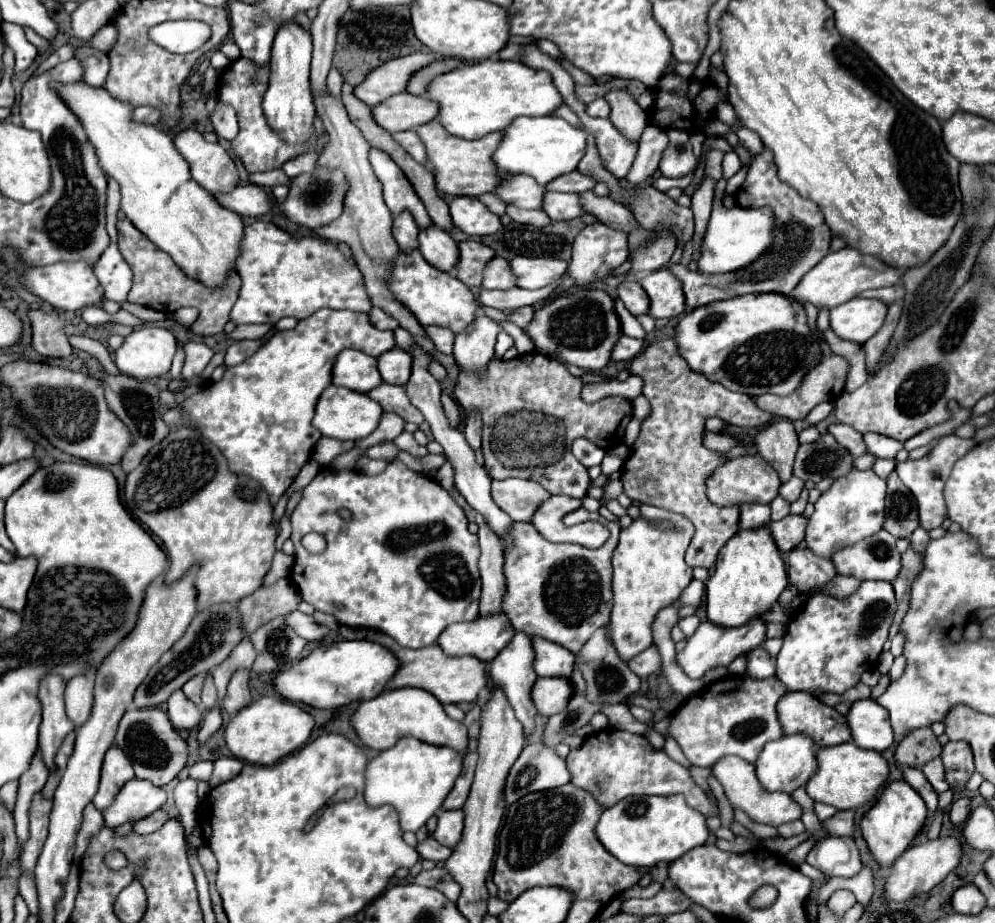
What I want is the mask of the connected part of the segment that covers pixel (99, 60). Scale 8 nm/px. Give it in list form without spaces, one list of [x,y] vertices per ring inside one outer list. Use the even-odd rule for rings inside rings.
[[[77,36],[69,38],[69,46],[75,50],[75,58],[85,68],[83,80],[91,86],[103,86],[107,72],[109,72],[109,58],[105,56],[105,52],[89,46],[85,40],[81,40]]]

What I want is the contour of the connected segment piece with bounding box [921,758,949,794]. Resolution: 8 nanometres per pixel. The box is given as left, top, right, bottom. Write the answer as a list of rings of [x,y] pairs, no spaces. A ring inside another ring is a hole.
[[[935,758],[933,762],[927,762],[921,772],[927,776],[927,780],[931,782],[931,786],[935,788],[937,794],[943,794],[949,786],[945,782],[945,772],[943,772],[943,764],[941,764],[941,758]]]

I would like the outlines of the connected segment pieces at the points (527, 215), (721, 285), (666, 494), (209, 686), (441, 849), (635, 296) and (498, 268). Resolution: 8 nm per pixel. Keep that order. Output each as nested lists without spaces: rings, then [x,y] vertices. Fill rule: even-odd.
[[[507,204],[507,214],[519,224],[533,224],[533,226],[547,226],[551,218],[543,210],[523,210],[517,206]]]
[[[763,150],[761,156],[755,156],[755,164],[751,164],[751,172],[747,174],[745,184],[735,194],[737,204],[743,208],[761,208],[771,206],[775,212],[775,244],[773,248],[751,266],[731,272],[731,274],[711,274],[705,276],[701,272],[691,272],[687,266],[673,264],[671,272],[679,282],[683,284],[685,292],[685,304],[689,308],[699,308],[715,300],[727,300],[741,294],[761,294],[761,292],[779,292],[785,296],[791,296],[795,286],[801,282],[801,278],[829,252],[831,242],[831,230],[823,222],[823,214],[815,202],[809,198],[803,198],[779,180],[777,166],[773,162],[771,150]]]
[[[675,338],[649,344],[635,360],[631,360],[631,374],[645,380],[643,396],[651,404],[651,414],[643,420],[641,432],[631,446],[631,454],[621,468],[625,494],[641,504],[651,504],[671,512],[679,512],[695,526],[695,540],[687,548],[687,564],[711,568],[725,542],[737,534],[739,506],[719,508],[705,496],[705,480],[713,470],[725,464],[719,452],[703,446],[701,434],[709,416],[719,416],[733,426],[759,428],[771,422],[771,414],[759,410],[755,400],[747,394],[731,392],[719,382],[711,382],[687,366],[677,352]]]
[[[207,674],[205,682],[203,682],[203,696],[201,696],[201,698],[203,698],[203,706],[205,706],[207,710],[217,704],[217,690],[215,690],[215,684],[213,684],[211,674]]]
[[[427,836],[427,838],[421,840],[421,842],[417,842],[417,848],[415,848],[415,850],[419,852],[421,858],[435,860],[435,862],[443,862],[443,860],[447,860],[447,858],[451,856],[451,850],[445,848],[445,846],[441,846],[441,844],[439,844],[435,838],[431,838],[431,836]]]
[[[623,280],[619,286],[617,286],[617,296],[619,300],[625,304],[625,308],[637,316],[637,314],[647,314],[647,308],[649,308],[649,298],[645,294],[645,290],[641,288],[639,282],[635,280]]]
[[[497,256],[487,264],[483,288],[497,288],[497,290],[515,288],[515,274],[511,274],[511,266],[507,260]]]

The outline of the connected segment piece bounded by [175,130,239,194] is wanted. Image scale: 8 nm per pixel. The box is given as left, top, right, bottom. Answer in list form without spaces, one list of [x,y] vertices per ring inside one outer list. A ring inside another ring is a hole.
[[[197,130],[177,132],[175,146],[189,162],[195,182],[211,194],[227,192],[239,184],[237,168],[229,154],[219,144],[207,142]]]

